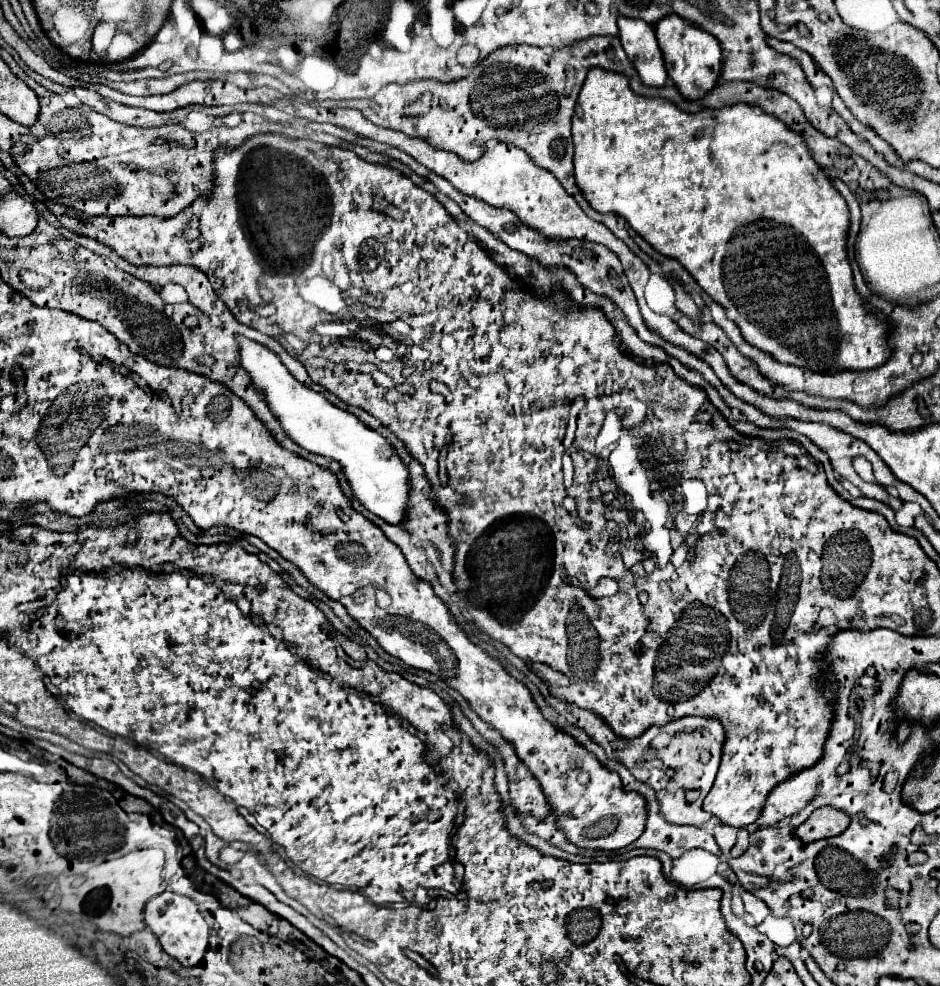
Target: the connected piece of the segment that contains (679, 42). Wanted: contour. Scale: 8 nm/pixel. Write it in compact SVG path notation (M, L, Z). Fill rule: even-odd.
M666 15L656 23L656 39L664 55L666 71L670 79L676 83L678 91L686 99L704 97L714 87L716 77L720 75L720 69L722 69L722 49L718 39L708 31L680 19L678 15Z

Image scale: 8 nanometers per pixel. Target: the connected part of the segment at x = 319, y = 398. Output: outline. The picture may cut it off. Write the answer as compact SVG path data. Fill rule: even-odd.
M234 335L234 339L240 351L240 367L250 375L254 389L264 397L266 405L280 421L286 435L302 449L338 461L342 473L348 479L352 495L374 515L392 525L398 525L404 519L406 495L410 491L410 485L408 471L392 445L388 445L380 433L358 421L350 411L338 409L324 395L298 383L282 365L278 355L272 353L268 347L250 341L244 335Z

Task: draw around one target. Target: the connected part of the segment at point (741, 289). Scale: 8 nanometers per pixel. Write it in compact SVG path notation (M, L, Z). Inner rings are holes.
M592 67L586 75L586 81L576 101L576 113L572 117L572 141L574 141L574 177L576 177L578 187L584 191L586 199L590 201L590 205L598 213L620 213L630 223L630 227L640 237L644 237L658 253L678 259L680 265L696 279L696 283L716 303L720 303L726 309L726 315L740 327L748 343L756 345L762 351L768 351L780 363L790 363L790 365L798 365L798 367L820 371L820 373L834 373L838 369L872 369L872 367L878 367L878 363L884 363L884 359L890 355L890 349L886 343L884 317L874 315L872 309L862 303L862 297L854 289L852 269L846 257L846 233L848 233L848 223L850 223L846 201L832 187L830 179L824 175L820 165L812 159L802 137L794 133L792 129L788 129L782 121L764 113L760 107L752 107L746 103L736 103L736 105L722 107L722 109L704 109L698 113L686 113L668 99L648 99L648 97L636 95L628 85L628 77L620 73ZM748 223L758 223L762 231L762 265L724 265L728 241L732 239L732 235L740 229L742 231L756 229L756 227L746 227Z

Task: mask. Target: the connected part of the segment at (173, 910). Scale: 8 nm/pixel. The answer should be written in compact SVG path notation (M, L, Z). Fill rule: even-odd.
M170 891L156 895L144 907L144 921L154 931L162 949L170 957L178 959L186 967L194 967L200 963L200 959L204 957L206 947L208 947L208 925L206 925L204 917L200 915L196 903L190 897L170 893Z

